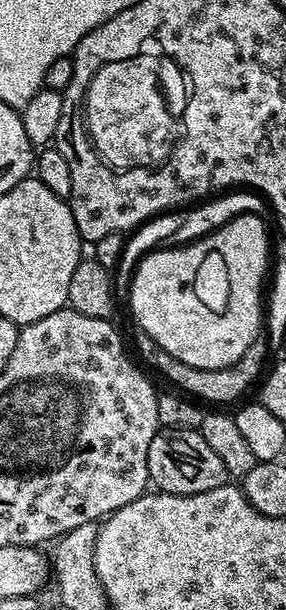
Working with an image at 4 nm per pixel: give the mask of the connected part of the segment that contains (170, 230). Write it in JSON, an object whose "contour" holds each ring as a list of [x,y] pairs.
{"contour":[[[235,190],[186,208],[171,210],[152,217],[151,220],[146,221],[141,227],[137,228],[124,243],[122,258],[119,260],[119,265],[113,274],[116,293],[123,296],[130,291],[130,281],[134,275],[134,270],[138,267],[139,261],[150,251],[154,251],[160,246],[178,247],[191,243],[211,232],[215,232],[234,217],[260,215],[266,211],[266,208],[266,201],[256,193],[247,190]]]}

